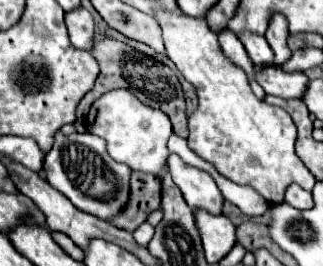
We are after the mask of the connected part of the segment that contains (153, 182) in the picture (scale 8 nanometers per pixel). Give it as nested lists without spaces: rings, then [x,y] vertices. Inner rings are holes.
[[[134,171],[130,177],[128,203],[122,211],[118,211],[118,215],[114,215],[111,223],[133,232],[154,209],[160,209],[160,177]]]

